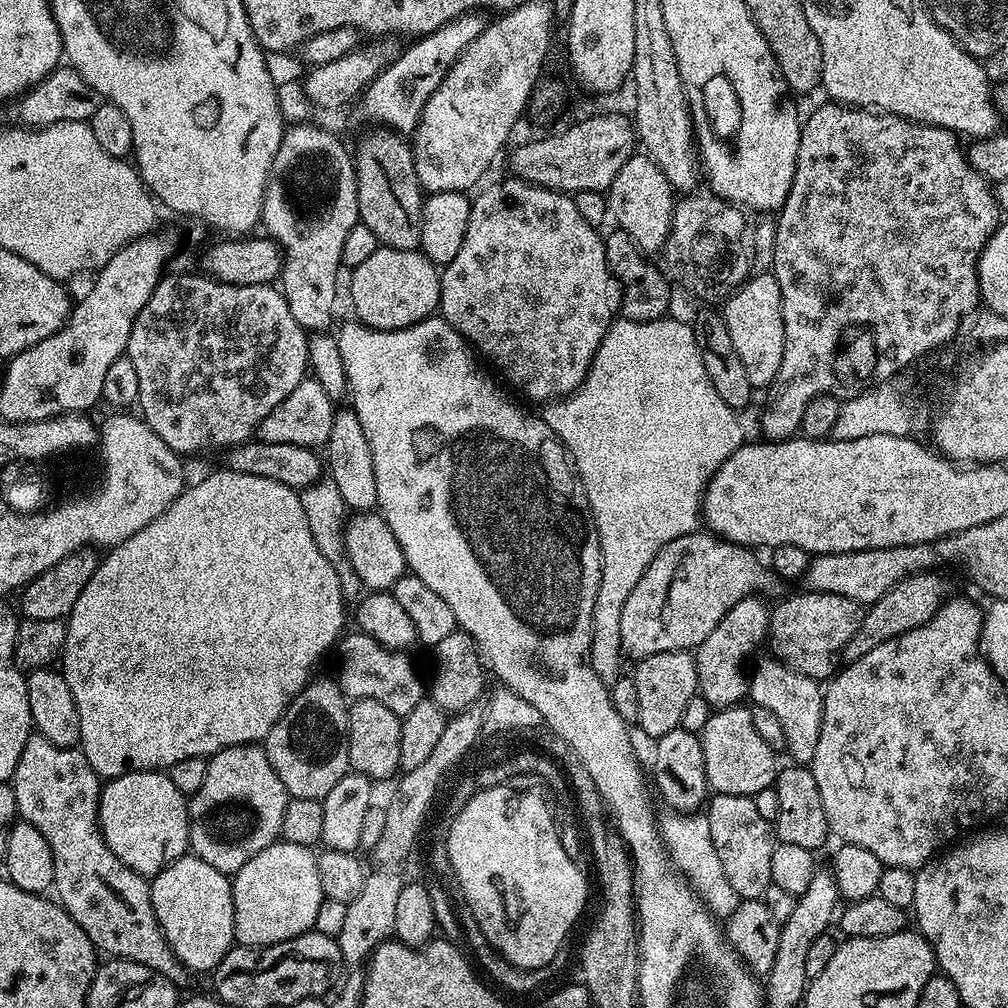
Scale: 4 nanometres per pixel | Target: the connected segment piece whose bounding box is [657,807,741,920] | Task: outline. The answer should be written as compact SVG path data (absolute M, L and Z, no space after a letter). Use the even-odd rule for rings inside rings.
M665 807L657 811L657 827L673 867L695 889L697 896L707 905L708 911L720 920L732 916L741 898L727 881L722 862L719 861L718 850L711 841L707 815L700 812L684 813L675 808Z

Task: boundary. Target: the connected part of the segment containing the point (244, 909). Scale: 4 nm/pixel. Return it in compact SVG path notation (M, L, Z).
M280 840L266 846L262 854L254 854L242 870L231 877L234 898L234 940L237 945L259 948L266 944L281 944L304 932L315 929L318 906L325 900L322 882L318 878L317 853L312 848L298 846L294 842Z

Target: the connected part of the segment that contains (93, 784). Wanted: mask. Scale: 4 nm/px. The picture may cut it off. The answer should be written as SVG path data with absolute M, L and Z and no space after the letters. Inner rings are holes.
M33 734L28 737L26 746L22 746L22 758L18 758L18 766L10 783L14 790L19 819L30 822L30 826L34 826L34 830L38 830L38 834L42 834L42 838L50 842L50 854L54 854L54 892L57 892L55 895L60 907L70 914L70 918L74 918L74 922L78 922L78 926L82 926L92 947L103 955L105 952L105 957L108 958L150 966L150 970L170 978L173 984L183 986L190 979L190 973L162 934L152 905L151 883L122 863L110 850L110 846L106 846L100 832L102 777L90 766L83 751L59 748L54 746L54 742Z

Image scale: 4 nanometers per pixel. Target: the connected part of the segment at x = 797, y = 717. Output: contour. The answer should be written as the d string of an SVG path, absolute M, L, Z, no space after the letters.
M775 658L767 659L757 659L751 665L748 696L752 704L774 710L782 726L782 735L786 738L784 752L789 756L787 759L794 764L811 765L814 753L818 750L818 734L822 732L824 688L821 681L796 672L789 664L783 664Z

